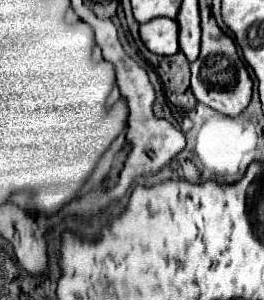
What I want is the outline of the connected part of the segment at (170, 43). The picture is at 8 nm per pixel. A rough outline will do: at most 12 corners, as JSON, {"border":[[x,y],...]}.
{"border":[[156,18],[140,24],[150,52],[178,52],[178,22]]}

